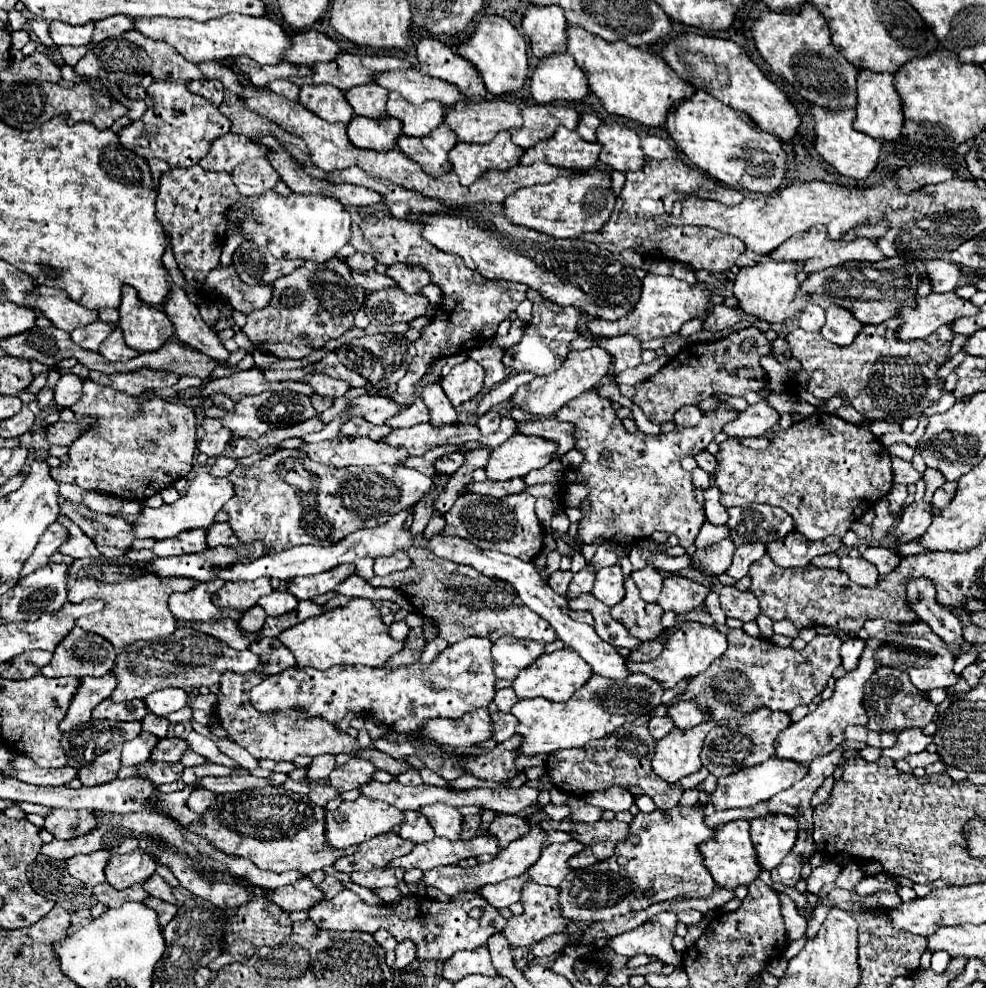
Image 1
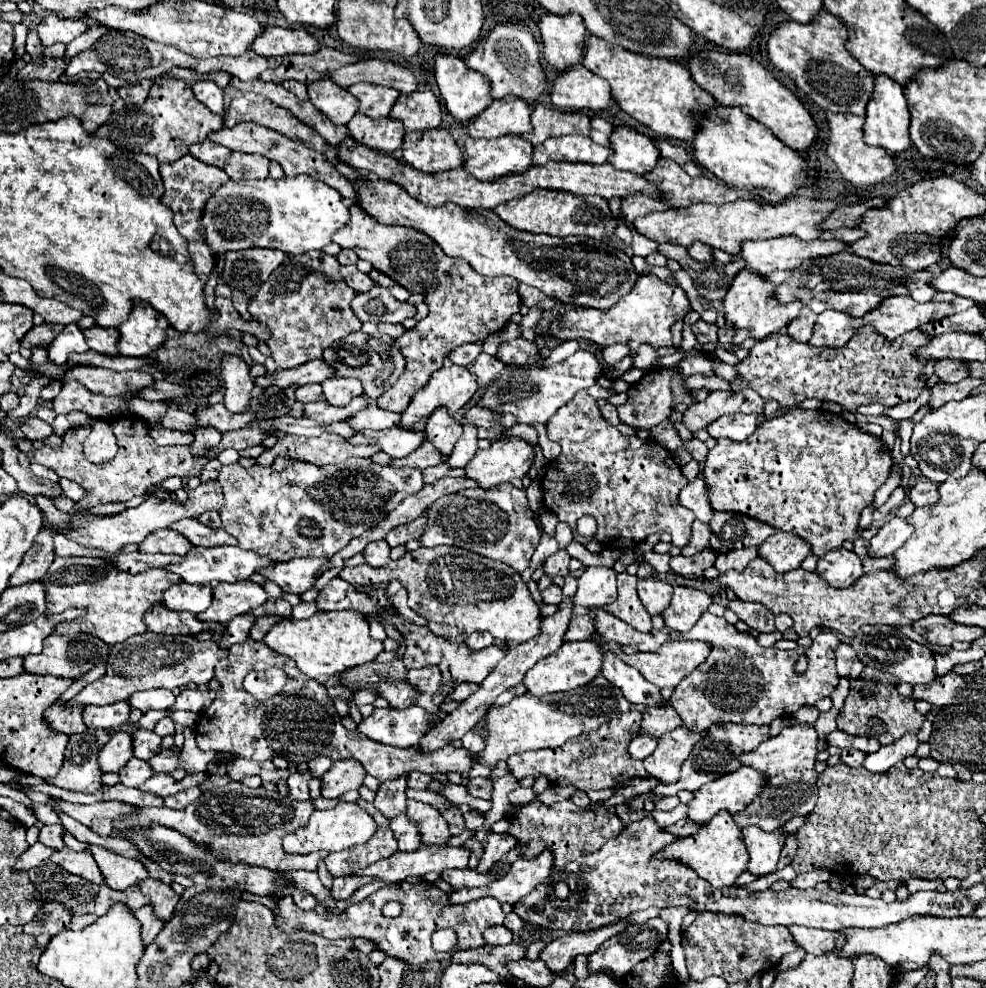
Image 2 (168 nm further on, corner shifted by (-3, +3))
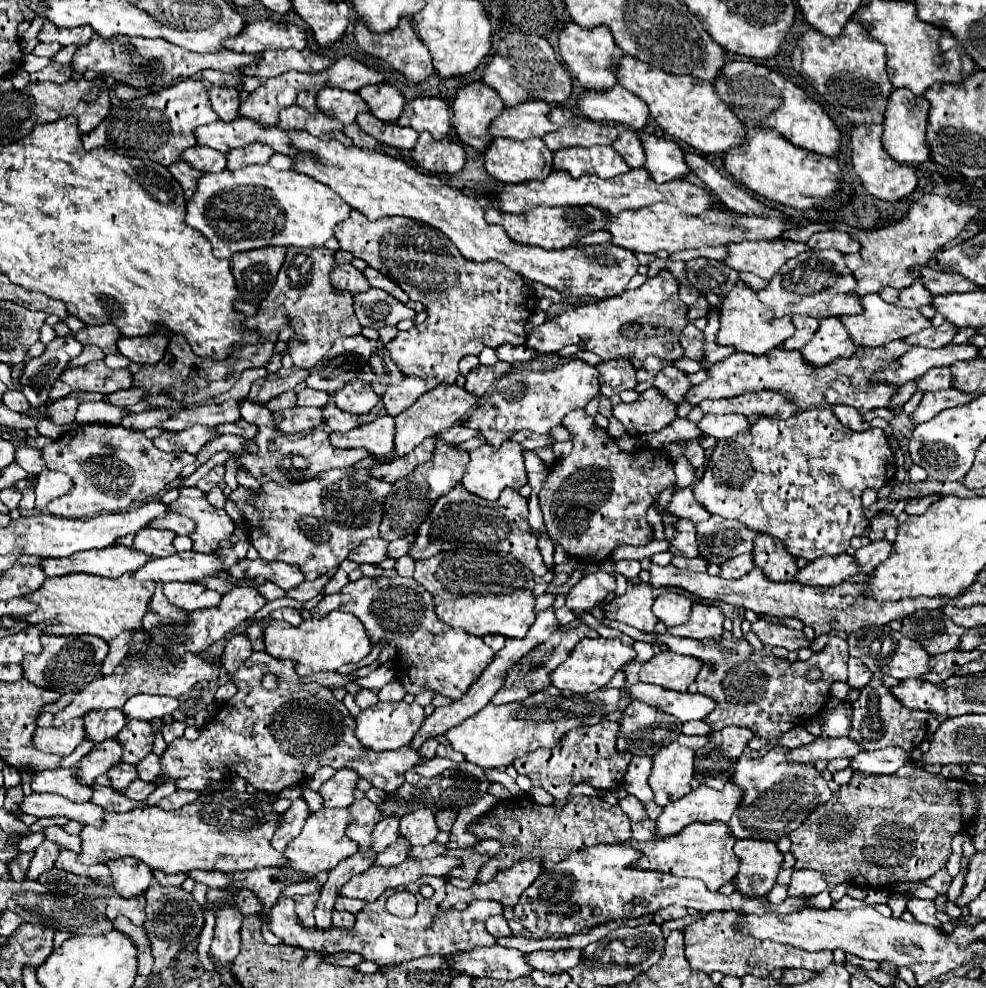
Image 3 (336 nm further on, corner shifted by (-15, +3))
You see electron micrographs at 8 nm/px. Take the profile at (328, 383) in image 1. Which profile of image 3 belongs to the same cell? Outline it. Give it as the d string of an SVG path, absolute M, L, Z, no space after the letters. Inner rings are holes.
M362 380L348 382L344 388L334 392L334 402L340 410L352 414L366 414L378 404L378 396L372 390L372 384L364 384Z

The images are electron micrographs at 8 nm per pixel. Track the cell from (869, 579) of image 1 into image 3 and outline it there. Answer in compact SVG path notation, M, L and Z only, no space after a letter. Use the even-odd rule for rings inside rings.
M842 552L840 556L826 556L826 558L814 560L812 564L800 570L800 576L796 576L796 580L812 586L834 586L858 574L860 574L860 566L856 558Z

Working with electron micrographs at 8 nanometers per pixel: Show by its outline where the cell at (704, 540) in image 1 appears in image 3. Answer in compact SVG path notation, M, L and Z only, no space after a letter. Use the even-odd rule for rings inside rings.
M680 518L676 522L676 536L672 538L672 546L670 546L670 552L674 556L684 556L684 558L696 558L698 556L698 542L696 542L696 526L686 520L686 518Z

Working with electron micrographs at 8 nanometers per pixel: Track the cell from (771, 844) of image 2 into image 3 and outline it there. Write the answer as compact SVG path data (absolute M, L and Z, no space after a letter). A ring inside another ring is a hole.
M738 840L734 852L740 856L740 872L736 874L738 892L746 896L766 896L776 884L784 856L776 842Z

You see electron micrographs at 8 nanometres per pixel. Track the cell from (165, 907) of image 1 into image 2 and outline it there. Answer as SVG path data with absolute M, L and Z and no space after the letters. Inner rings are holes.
M144 906L140 910L134 912L136 914L136 920L140 920L140 926L142 926L142 938L144 938L144 944L148 946L154 936L162 930L162 922L152 914L152 906Z

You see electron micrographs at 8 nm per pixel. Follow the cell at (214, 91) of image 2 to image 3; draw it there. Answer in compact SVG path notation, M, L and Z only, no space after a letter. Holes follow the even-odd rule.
M212 86L208 90L212 108L216 110L216 114L220 116L220 120L234 120L238 118L238 90L236 88L216 88Z

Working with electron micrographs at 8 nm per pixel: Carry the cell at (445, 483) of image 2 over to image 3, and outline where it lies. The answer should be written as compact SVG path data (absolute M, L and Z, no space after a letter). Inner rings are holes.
M332 572L322 574L322 578L312 580L312 582L304 580L304 584L300 584L300 588L296 588L296 590L288 590L288 596L290 596L290 598L296 598L296 600L300 600L300 602L306 602L306 600L314 598L316 594L320 594L320 592L324 590L324 586L328 584L330 576L332 576Z

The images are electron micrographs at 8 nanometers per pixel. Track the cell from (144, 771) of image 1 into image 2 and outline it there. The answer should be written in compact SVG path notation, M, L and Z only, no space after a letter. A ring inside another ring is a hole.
M132 758L132 760L128 760L128 764L126 764L124 768L120 768L118 776L120 776L120 784L136 788L136 786L140 786L144 780L152 778L154 772L152 772L152 768L150 768L144 760Z

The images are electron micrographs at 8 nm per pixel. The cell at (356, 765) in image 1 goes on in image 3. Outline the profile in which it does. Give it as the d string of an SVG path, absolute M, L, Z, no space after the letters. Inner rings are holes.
M340 768L322 788L318 790L324 798L326 808L346 808L354 802L354 790L360 776L352 768Z

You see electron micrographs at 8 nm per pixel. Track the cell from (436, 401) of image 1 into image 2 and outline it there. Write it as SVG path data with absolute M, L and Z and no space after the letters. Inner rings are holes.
M436 408L436 412L426 422L426 438L436 446L444 460L450 458L460 434L462 426L446 412L446 408Z

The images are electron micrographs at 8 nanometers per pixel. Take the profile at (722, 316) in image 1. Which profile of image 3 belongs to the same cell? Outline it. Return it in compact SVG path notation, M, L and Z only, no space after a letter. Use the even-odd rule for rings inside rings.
M688 324L680 334L680 344L684 348L684 356L692 360L704 358L704 334L694 324Z

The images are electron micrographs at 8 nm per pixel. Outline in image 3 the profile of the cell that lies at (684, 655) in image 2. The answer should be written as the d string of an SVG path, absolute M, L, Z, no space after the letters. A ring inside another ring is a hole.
M662 652L650 658L648 662L630 662L624 666L624 674L626 674L624 692L628 692L628 684L640 680L660 684L676 692L686 692L688 686L696 680L700 668L702 662L698 658L682 656L674 652Z

